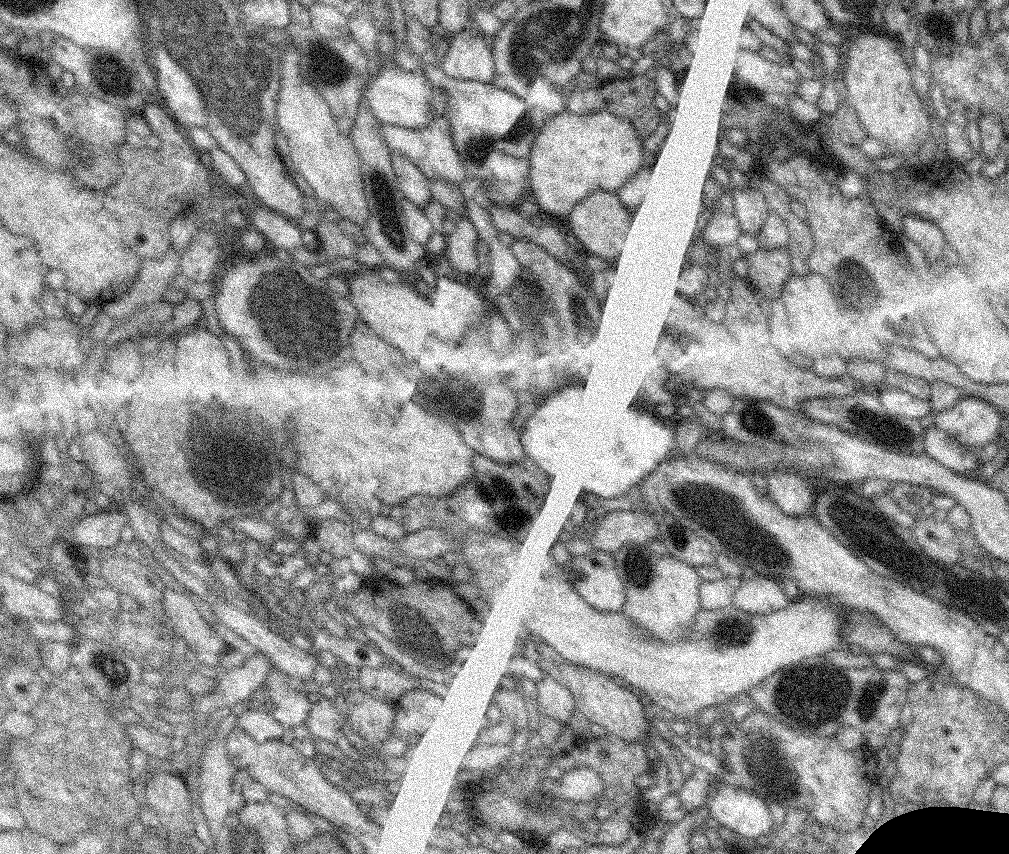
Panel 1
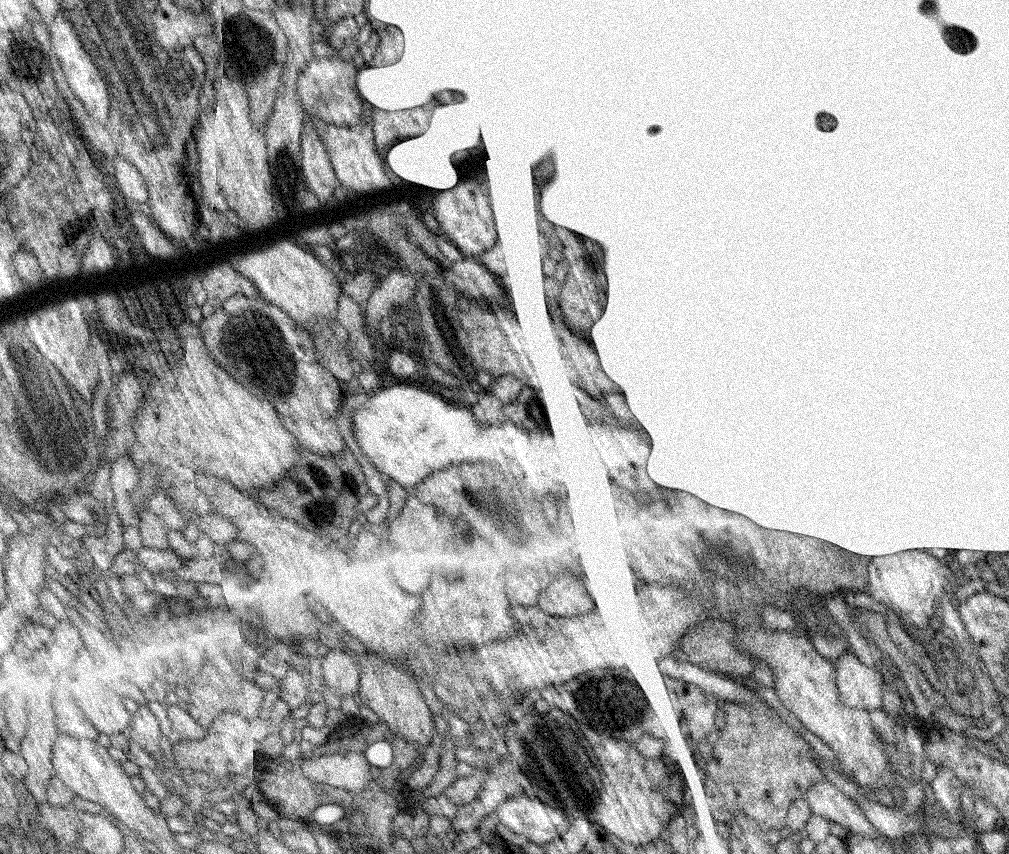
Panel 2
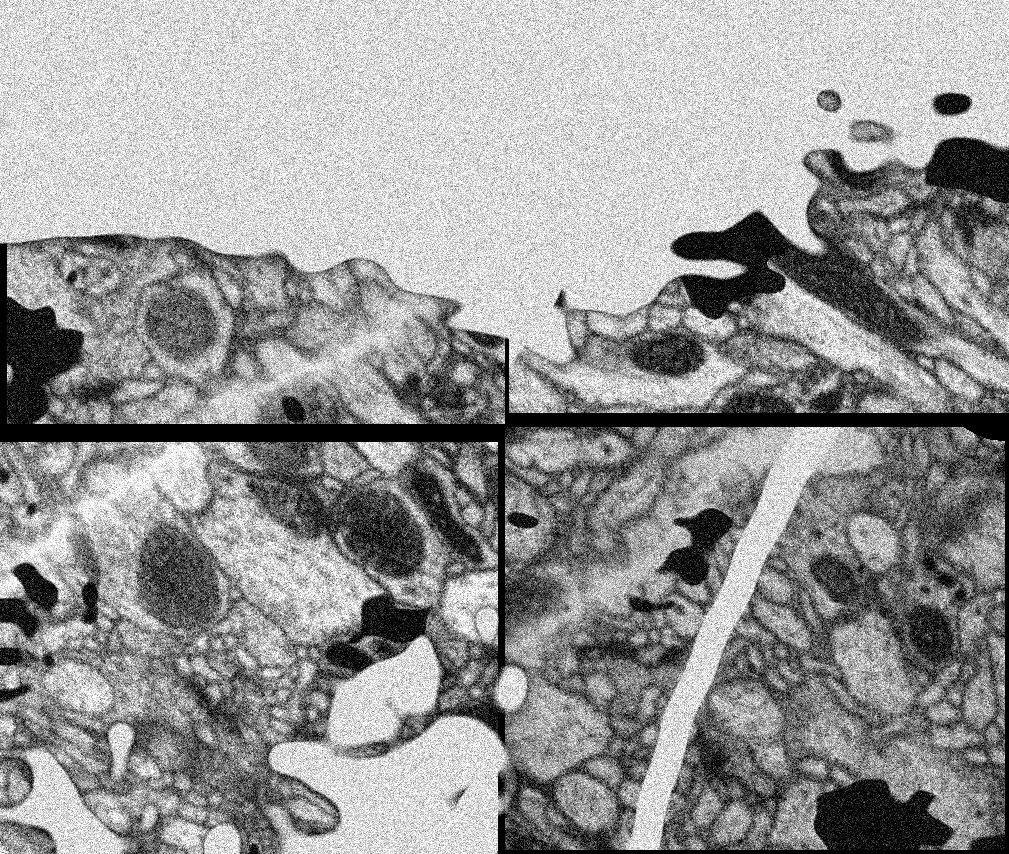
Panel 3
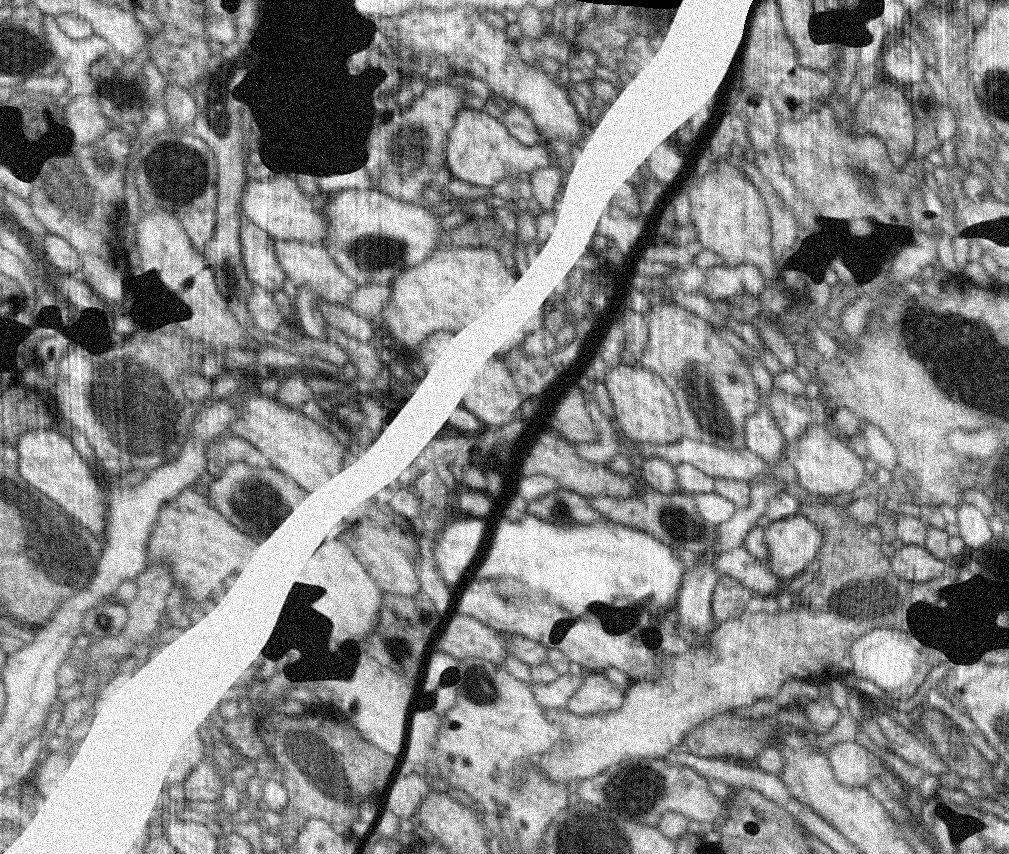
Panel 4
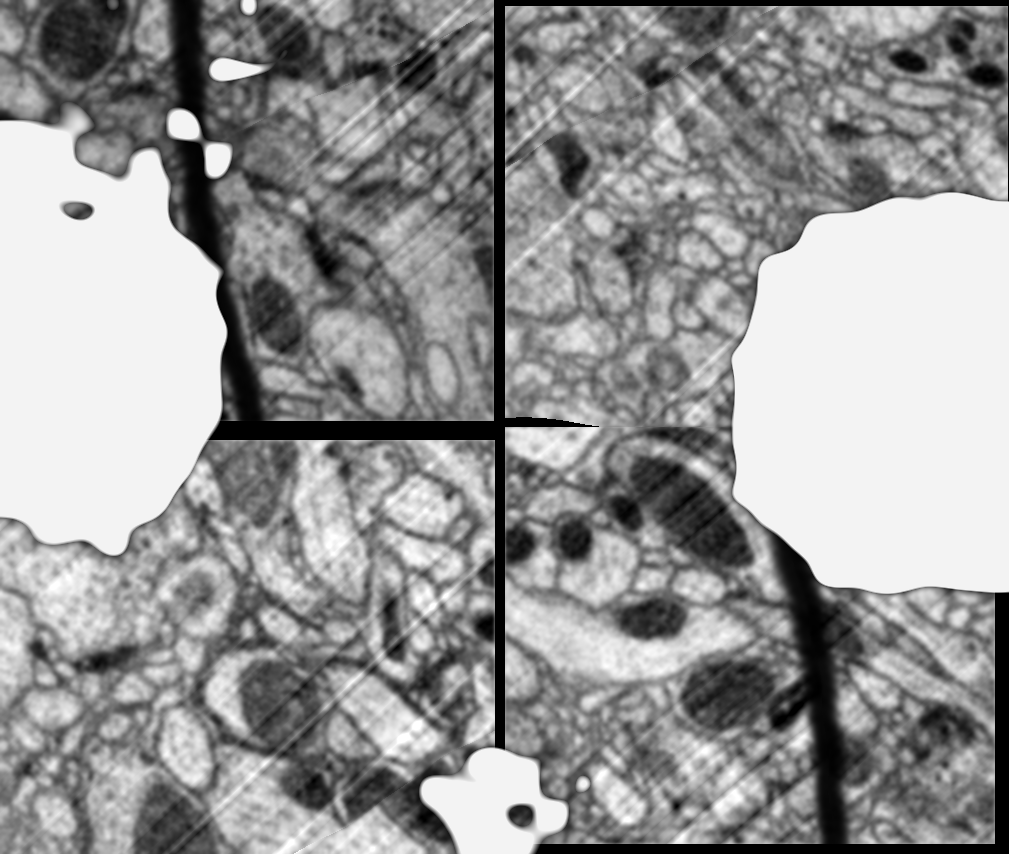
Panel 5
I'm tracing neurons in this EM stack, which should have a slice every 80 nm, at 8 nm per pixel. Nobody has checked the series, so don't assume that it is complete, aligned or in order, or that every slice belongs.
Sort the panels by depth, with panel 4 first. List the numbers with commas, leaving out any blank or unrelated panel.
4, 2, 1, 5, 3

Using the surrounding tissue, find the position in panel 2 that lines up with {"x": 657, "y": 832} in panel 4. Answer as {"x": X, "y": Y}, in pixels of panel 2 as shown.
{"x": 632, "y": 744}

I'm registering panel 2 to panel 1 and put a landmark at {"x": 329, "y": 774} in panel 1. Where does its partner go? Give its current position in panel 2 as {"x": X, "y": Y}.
{"x": 142, "y": 787}

